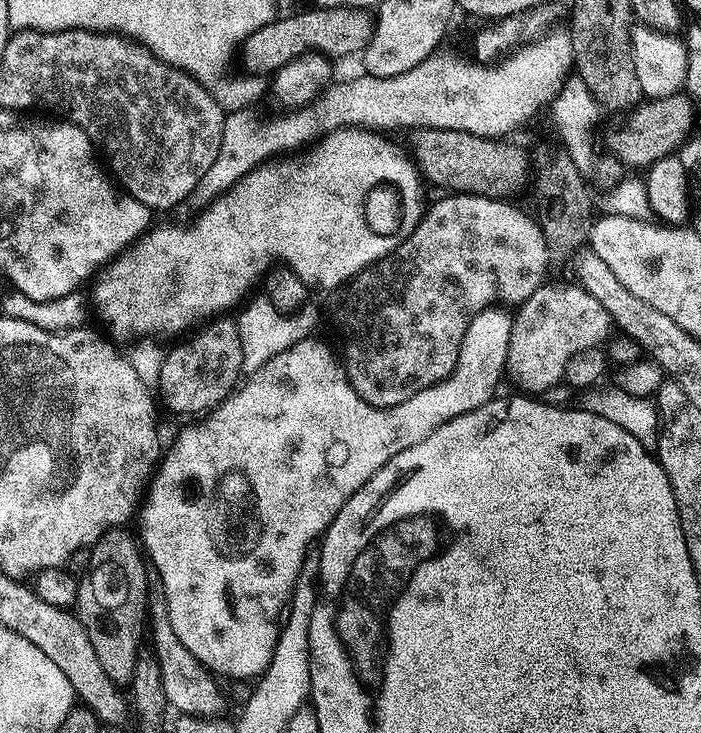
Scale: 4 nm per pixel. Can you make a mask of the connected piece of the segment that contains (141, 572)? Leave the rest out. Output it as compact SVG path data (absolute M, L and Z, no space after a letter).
M124 526L110 528L96 539L95 544L91 545L89 566L84 575L79 577L74 605L74 615L86 630L90 638L90 646L94 646L94 654L98 654L98 662L102 662L102 670L106 670L109 678L121 686L131 681L136 651L140 649L146 636L144 611L148 608L148 572L150 576L150 568L138 547L137 537L133 533L131 536L128 530Z

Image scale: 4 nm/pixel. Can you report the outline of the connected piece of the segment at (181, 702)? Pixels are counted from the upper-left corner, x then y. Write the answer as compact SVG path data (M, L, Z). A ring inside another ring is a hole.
M160 614L153 626L151 623L150 628L151 636L152 632L154 634L150 642L156 650L158 664L162 666L162 690L166 694L169 705L173 709L176 707L177 713L186 716L219 717L219 712L224 708L224 696L220 693L219 686L215 684L217 681L213 673L200 664L198 658L194 658L194 654L190 654L190 650L182 646L182 642L178 642L178 634L174 634L167 615Z

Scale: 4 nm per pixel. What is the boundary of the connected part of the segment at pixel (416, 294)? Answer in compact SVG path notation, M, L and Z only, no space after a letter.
M446 194L443 196L445 197L442 200L436 200L433 204L427 205L416 229L393 252L362 269L357 276L353 276L347 284L343 285L342 291L339 293L341 296L340 305L336 308L336 324L340 327L341 338L344 339L342 363L348 371L348 381L352 383L356 393L375 408L398 406L402 402L406 402L406 398L414 398L414 394L447 380L456 369L456 363L462 350L462 338L466 338L466 326L470 326L474 314L493 307L497 302L504 306L519 306L526 298L530 298L530 294L534 294L534 290L546 280L544 263L548 260L550 245L545 239L539 223L533 217L531 220L522 209L507 204L509 201L504 198L471 194Z

